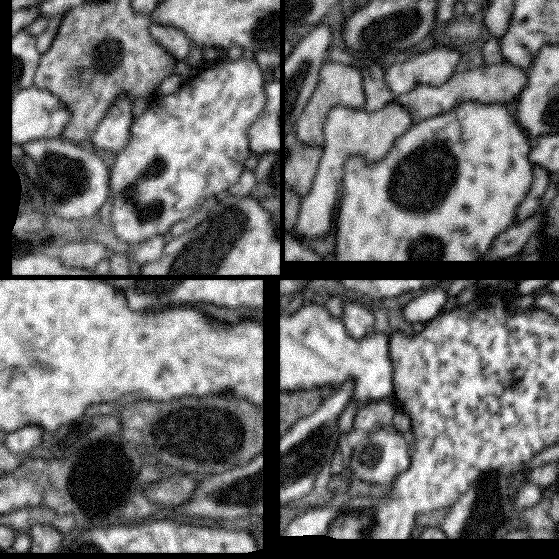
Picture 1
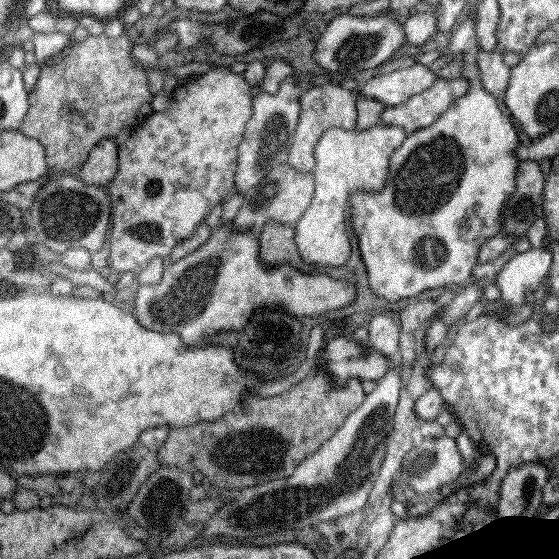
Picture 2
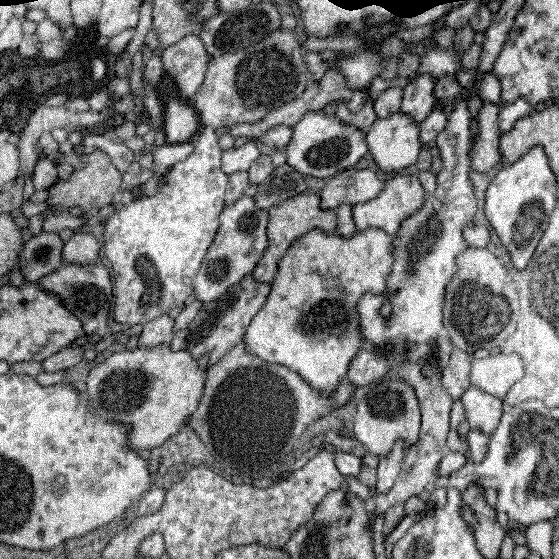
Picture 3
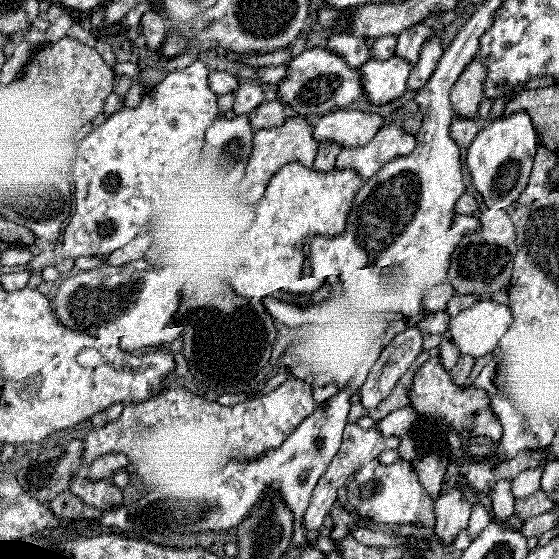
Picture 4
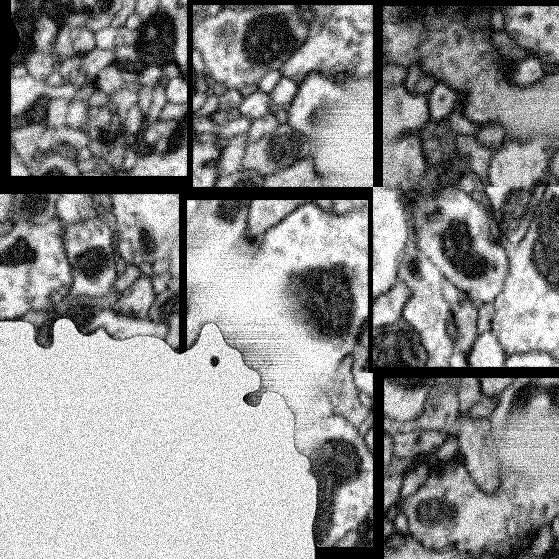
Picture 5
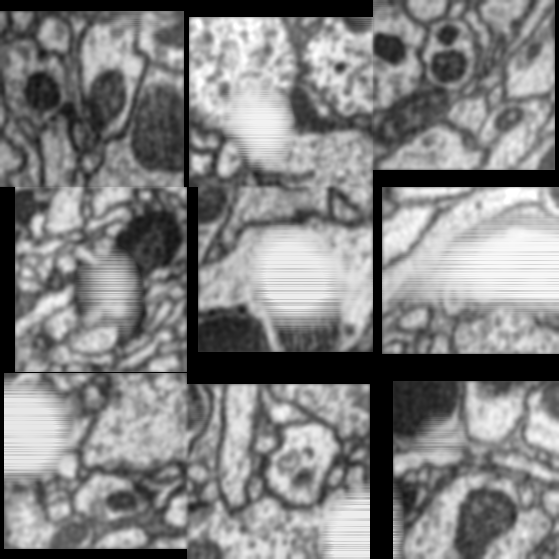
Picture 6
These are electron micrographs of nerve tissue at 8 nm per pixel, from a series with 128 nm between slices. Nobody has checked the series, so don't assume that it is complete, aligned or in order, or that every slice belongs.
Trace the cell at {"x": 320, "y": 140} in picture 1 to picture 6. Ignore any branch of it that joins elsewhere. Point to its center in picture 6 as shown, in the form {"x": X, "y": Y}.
{"x": 261, "y": 199}

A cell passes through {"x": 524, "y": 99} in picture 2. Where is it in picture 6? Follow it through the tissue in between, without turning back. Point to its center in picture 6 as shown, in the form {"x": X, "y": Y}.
{"x": 112, "y": 69}

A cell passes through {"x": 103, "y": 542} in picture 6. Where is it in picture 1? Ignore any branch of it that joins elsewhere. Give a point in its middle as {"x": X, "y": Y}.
{"x": 433, "y": 67}

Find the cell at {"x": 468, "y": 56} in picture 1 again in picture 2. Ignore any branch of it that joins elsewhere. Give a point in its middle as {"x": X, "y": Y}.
{"x": 453, "y": 70}

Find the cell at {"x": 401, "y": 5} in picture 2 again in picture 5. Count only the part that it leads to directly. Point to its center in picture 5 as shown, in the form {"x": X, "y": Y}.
{"x": 390, "y": 75}

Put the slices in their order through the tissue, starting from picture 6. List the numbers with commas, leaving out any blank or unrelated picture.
6, 5, 3, 4, 2, 1

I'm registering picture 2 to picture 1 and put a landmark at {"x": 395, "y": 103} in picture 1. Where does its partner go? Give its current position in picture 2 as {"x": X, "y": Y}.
{"x": 390, "y": 109}

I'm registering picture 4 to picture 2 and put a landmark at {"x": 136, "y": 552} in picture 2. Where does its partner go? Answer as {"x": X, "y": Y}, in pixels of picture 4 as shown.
{"x": 63, "y": 530}

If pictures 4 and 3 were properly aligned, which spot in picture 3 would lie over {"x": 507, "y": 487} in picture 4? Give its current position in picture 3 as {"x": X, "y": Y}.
{"x": 547, "y": 526}

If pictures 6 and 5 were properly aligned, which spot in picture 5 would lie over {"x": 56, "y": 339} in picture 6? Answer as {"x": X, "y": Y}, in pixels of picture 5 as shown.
{"x": 70, "y": 139}

